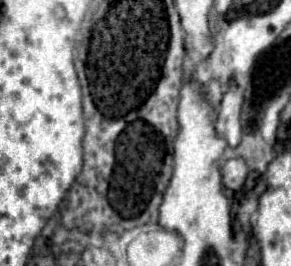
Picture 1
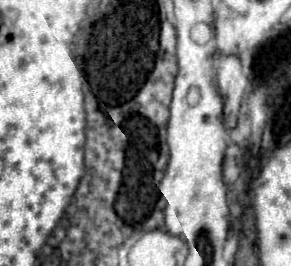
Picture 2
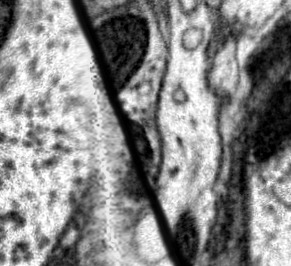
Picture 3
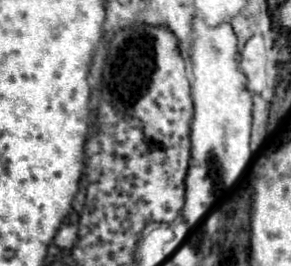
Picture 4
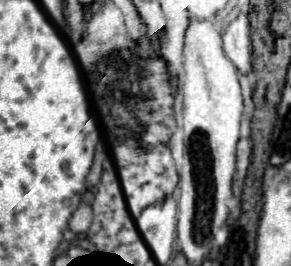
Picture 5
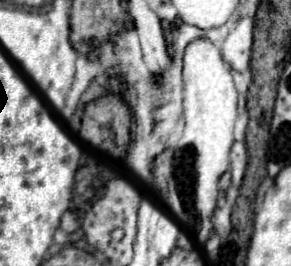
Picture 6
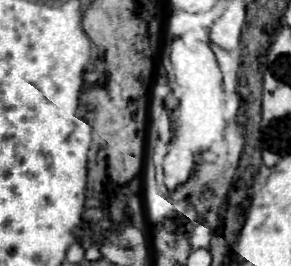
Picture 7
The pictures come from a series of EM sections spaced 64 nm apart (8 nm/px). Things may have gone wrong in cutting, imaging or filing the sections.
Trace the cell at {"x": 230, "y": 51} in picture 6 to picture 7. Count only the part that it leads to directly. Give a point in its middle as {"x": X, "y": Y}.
{"x": 225, "y": 34}

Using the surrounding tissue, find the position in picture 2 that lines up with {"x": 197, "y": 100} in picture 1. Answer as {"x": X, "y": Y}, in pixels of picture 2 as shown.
{"x": 192, "y": 93}

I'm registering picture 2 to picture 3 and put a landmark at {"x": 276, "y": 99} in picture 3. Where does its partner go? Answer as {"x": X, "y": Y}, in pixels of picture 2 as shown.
{"x": 285, "y": 91}

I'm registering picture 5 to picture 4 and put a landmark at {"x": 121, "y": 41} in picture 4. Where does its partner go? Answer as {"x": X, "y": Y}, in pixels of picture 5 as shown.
{"x": 91, "y": 52}

